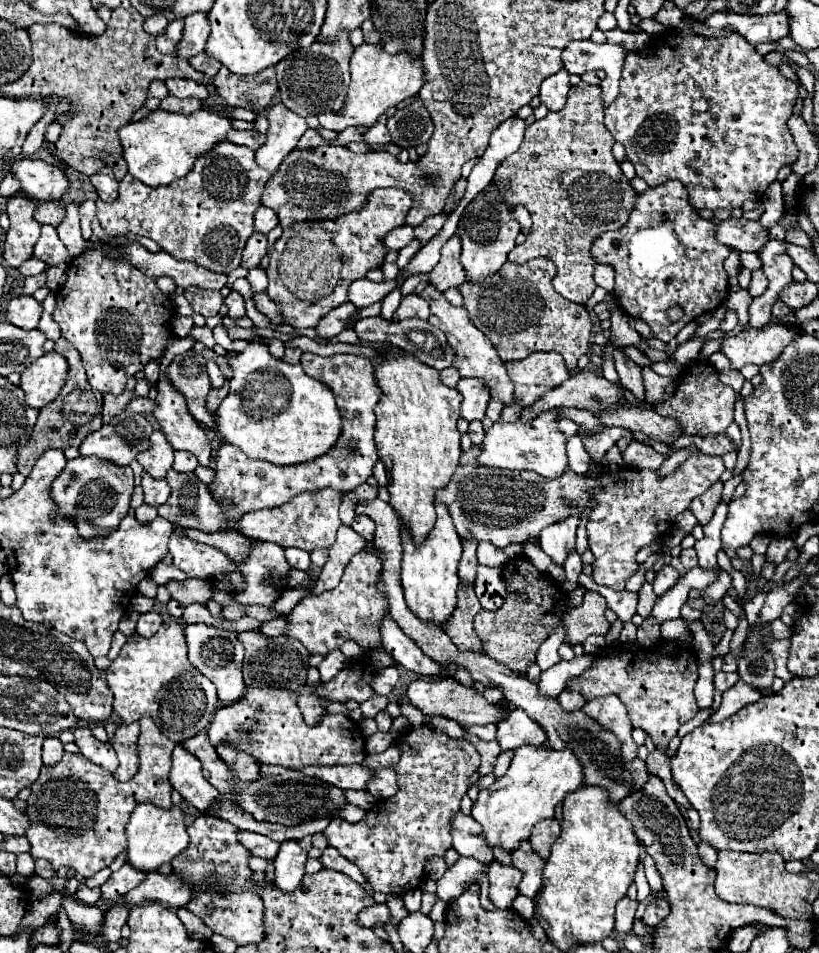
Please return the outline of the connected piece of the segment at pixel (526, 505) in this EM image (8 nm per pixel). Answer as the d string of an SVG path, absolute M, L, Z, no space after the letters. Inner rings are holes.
M475 445L468 453L462 453L454 479L436 495L436 501L448 507L456 533L462 539L484 539L504 549L512 543L538 539L544 527L570 517L574 505L578 513L582 513L590 499L594 499L586 526L589 548L596 559L592 579L614 591L622 591L626 581L638 571L636 553L652 545L652 541L664 539L666 531L670 533L674 529L676 517L688 509L690 501L710 489L726 469L722 457L706 457L700 453L666 477L660 477L654 469L642 469L640 473L628 467L606 467L600 477L590 477L588 473L578 475L570 467L556 479L546 479L532 471L522 471L524 477L504 477L504 471L478 467L478 463L474 463L474 455L479 455L480 449L480 445ZM708 459L712 459L712 465Z

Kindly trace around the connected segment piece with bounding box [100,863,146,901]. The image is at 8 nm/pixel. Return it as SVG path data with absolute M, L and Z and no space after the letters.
M128 863L110 875L110 879L100 887L102 889L102 899L106 901L120 901L122 895L126 895L128 891L132 891L138 883L142 883L142 879L146 879L146 875L138 875L138 871L134 871L134 867L130 867Z

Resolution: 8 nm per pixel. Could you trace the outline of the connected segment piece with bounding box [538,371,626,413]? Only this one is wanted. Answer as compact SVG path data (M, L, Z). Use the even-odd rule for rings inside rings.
M578 371L566 383L562 383L562 387L556 387L546 393L538 407L544 405L540 409L554 409L566 405L576 409L588 409L594 413L596 407L590 405L590 397L598 397L604 403L618 403L624 393L626 389L622 383L610 383L592 371Z

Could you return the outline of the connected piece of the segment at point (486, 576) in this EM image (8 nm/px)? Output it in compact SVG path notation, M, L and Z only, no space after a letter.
M478 565L478 577L476 577L474 589L482 608L490 611L499 609L506 599L506 585L502 579L502 569Z

